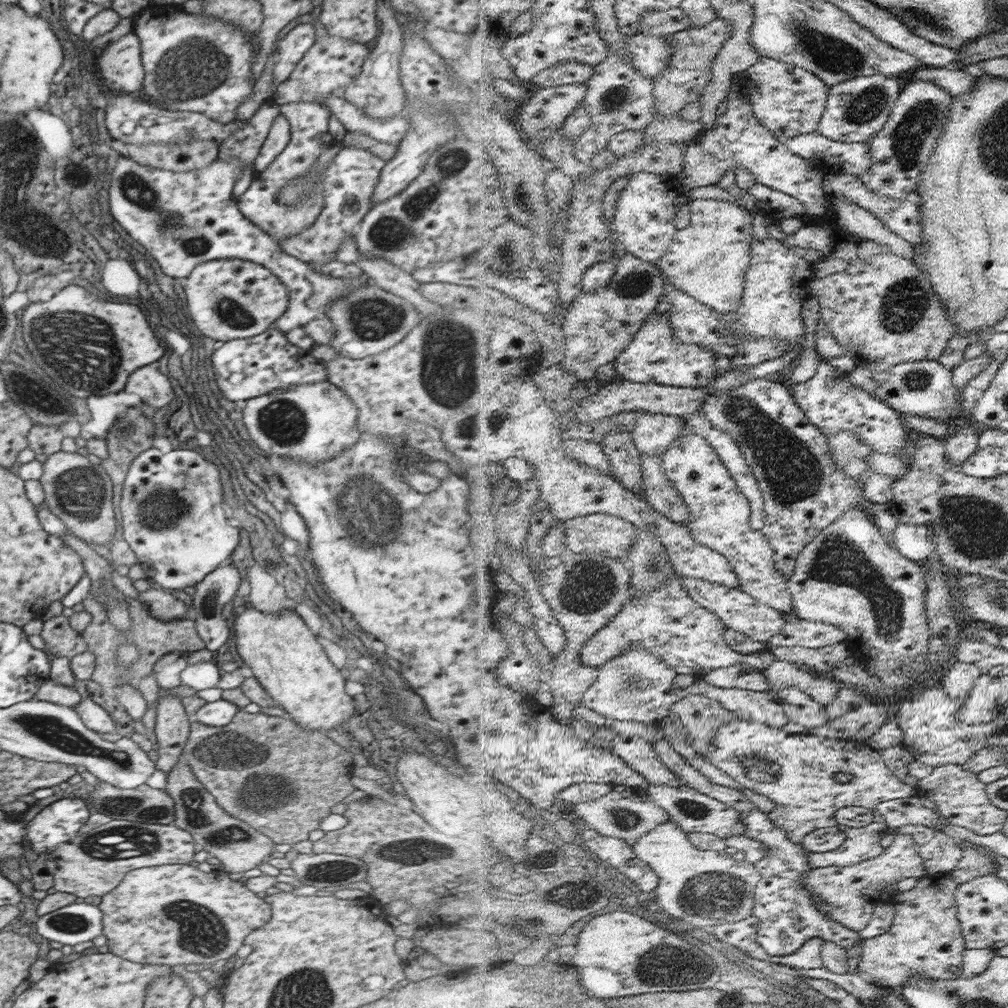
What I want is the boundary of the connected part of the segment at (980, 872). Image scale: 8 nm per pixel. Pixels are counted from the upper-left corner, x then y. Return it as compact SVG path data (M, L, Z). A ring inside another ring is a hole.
M964 840L966 845L962 847L962 858L958 864L948 872L952 880L956 880L959 884L968 881L974 881L976 878L997 875L998 865L994 861L994 857L990 855L992 852L988 847L980 844L974 844L972 841Z

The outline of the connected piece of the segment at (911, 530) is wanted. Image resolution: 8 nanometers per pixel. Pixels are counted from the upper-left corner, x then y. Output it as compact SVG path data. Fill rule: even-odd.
M906 521L901 522L896 529L893 542L905 556L918 562L922 562L935 551L935 537L930 534L930 528Z

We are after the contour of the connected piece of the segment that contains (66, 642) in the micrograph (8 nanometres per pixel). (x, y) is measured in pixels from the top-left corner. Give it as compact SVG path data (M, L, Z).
M64 615L54 616L43 622L43 629L39 635L46 644L45 651L51 657L72 658L87 650L81 632L73 629L69 624L69 618Z

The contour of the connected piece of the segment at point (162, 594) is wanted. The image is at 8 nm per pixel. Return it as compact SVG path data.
M153 590L138 592L138 599L146 606L148 612L158 618L165 620L184 619L186 614L192 610L185 602L178 599L173 591Z

